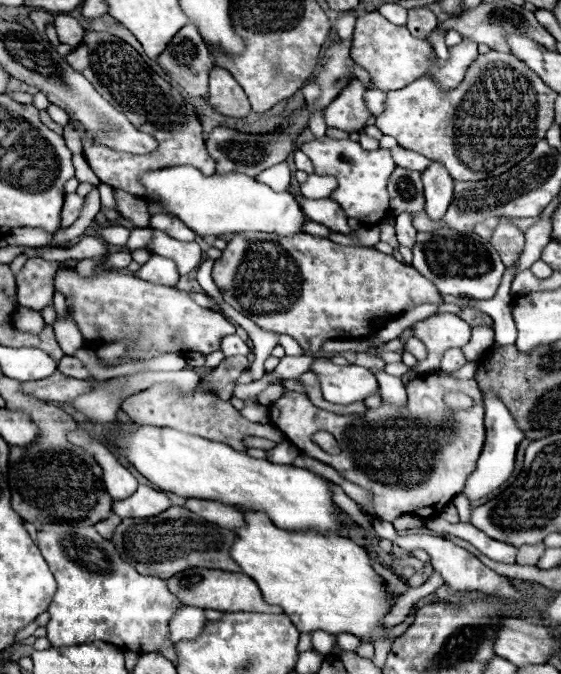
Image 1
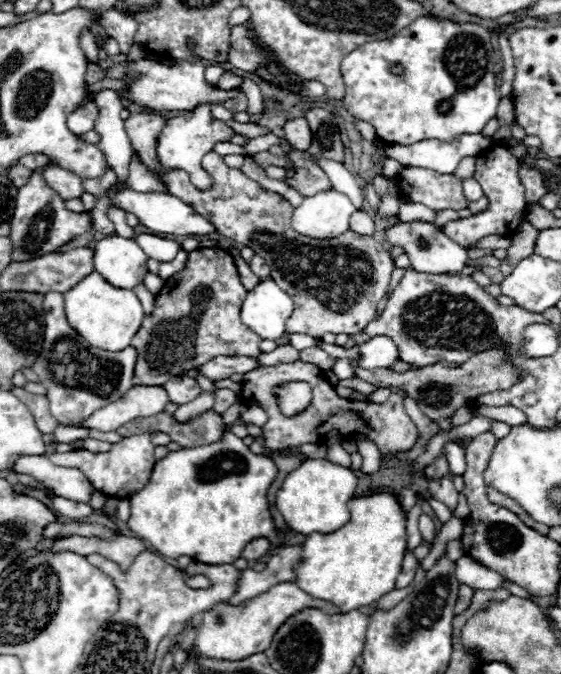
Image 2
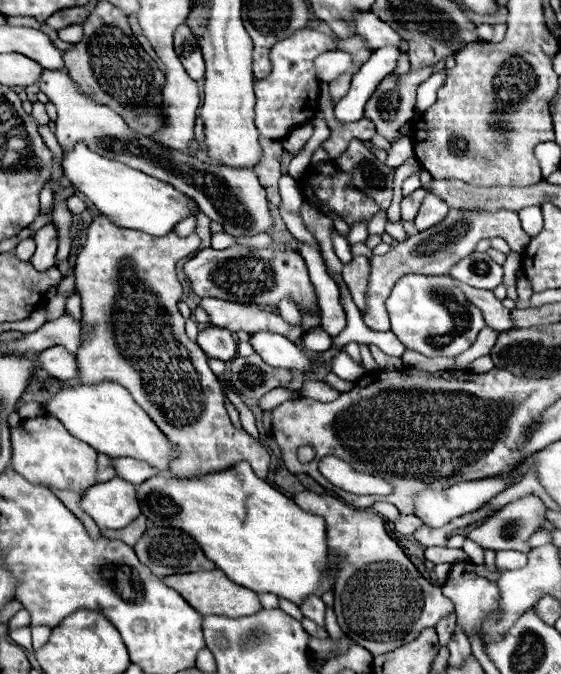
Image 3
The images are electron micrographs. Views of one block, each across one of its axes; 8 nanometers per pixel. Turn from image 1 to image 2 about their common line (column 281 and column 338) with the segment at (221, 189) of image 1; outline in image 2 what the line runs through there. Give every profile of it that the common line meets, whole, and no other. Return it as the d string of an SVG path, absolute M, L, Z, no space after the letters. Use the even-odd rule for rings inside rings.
M326 190L306 196L304 202L294 208L292 228L310 238L336 238L350 230L350 216L354 212L356 206L346 194Z

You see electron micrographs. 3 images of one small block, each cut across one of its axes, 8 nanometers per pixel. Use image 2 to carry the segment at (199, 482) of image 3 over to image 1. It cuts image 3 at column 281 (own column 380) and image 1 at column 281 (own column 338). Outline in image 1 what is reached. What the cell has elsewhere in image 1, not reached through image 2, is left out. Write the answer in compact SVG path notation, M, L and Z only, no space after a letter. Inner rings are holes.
M244 512L244 520L246 526L236 530L230 556L258 584L268 604L282 606L284 614L292 616L290 620L300 632L350 632L374 640L388 636L390 630L378 630L378 622L390 612L392 596L384 590L362 546L340 534L278 528L262 512Z

